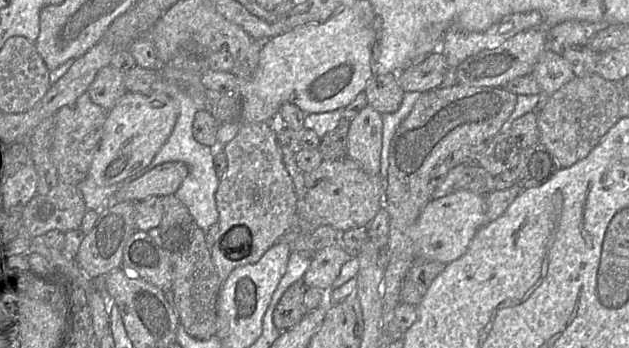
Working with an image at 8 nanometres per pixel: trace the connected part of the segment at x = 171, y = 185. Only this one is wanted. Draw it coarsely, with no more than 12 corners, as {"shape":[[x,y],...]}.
{"shape":[[180,161],[160,164],[118,190],[110,203],[174,194],[188,176]]}

